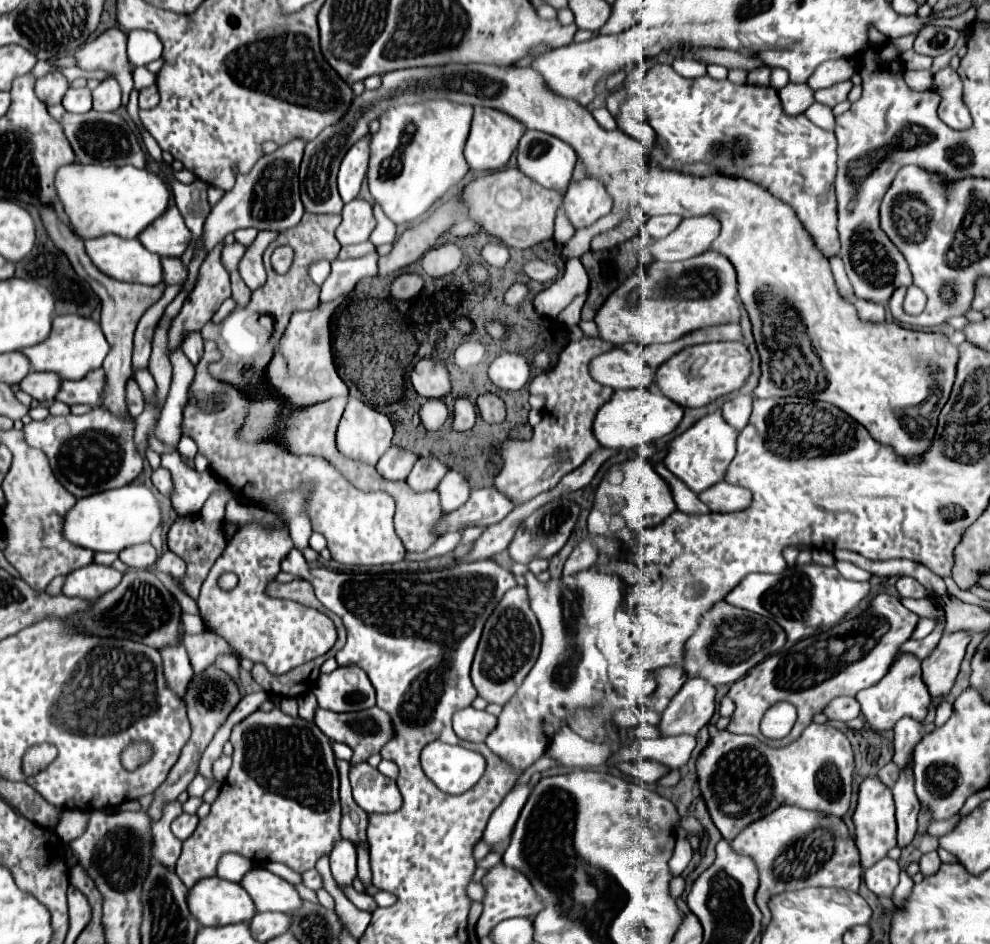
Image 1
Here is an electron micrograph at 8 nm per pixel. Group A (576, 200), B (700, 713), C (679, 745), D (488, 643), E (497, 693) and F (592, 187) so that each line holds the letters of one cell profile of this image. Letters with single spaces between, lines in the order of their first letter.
A F
B
C
D E

